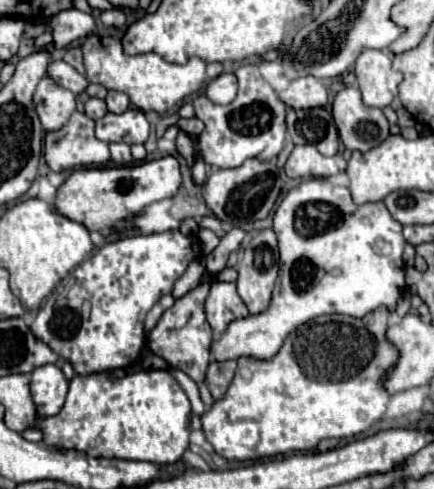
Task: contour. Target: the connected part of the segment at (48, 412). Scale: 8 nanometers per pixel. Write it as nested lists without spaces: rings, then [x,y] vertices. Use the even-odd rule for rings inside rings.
[[[56,365],[38,367],[30,375],[30,391],[36,405],[36,417],[52,417],[62,409],[68,391],[68,381]]]

